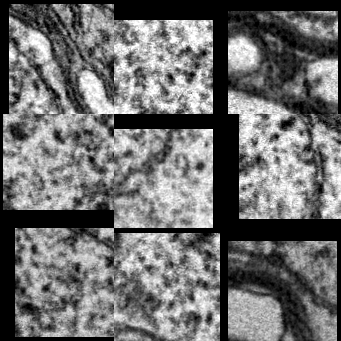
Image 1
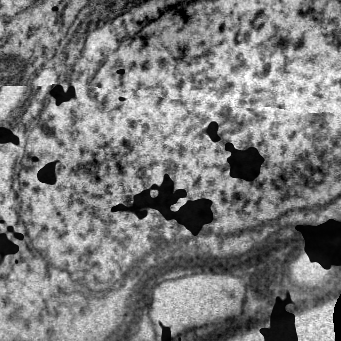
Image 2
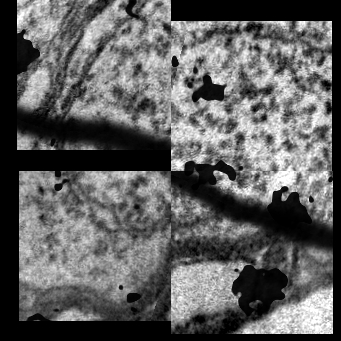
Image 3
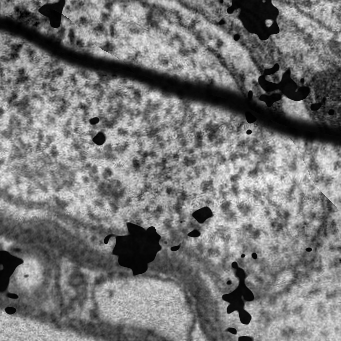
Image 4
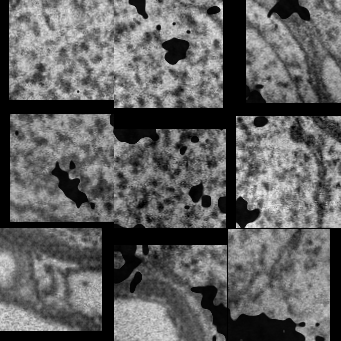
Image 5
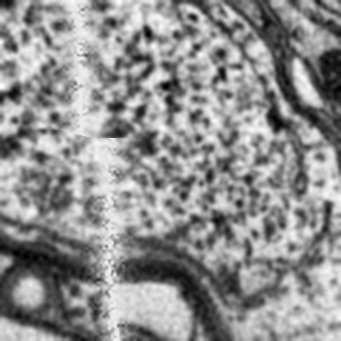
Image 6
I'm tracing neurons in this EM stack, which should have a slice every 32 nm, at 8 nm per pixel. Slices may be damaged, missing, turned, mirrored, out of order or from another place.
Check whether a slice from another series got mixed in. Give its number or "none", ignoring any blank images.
none

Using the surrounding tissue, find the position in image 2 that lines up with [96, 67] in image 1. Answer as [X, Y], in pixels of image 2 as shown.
[40, 66]

